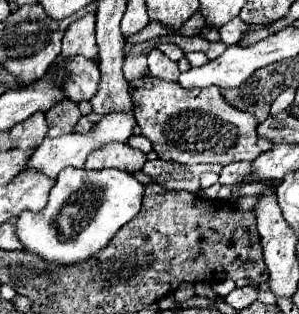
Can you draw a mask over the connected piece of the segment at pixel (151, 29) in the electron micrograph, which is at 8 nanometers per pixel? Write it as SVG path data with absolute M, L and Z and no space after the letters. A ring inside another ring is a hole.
M148 23L140 33L136 33L136 35L132 35L132 37L128 37L126 41L130 43L130 45L136 45L136 43L142 43L142 41L148 41L148 39L152 39L152 37L158 37L158 35L168 35L170 31L166 31L166 29L162 29L162 25L158 25L158 23Z

